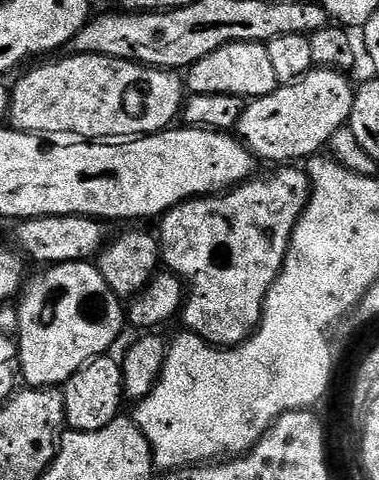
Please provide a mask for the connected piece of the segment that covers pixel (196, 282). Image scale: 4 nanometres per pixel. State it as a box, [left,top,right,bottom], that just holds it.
[156,166,310,349]

